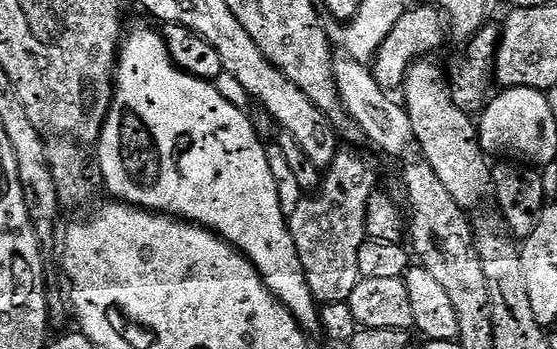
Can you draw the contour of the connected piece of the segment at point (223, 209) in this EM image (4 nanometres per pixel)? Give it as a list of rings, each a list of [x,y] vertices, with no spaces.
[[[140,26],[137,30],[129,29],[126,37],[121,41],[118,57],[116,60],[116,73],[112,87],[112,103],[108,109],[108,115],[104,121],[104,127],[100,133],[100,140],[95,147],[94,154],[98,159],[98,165],[107,193],[113,199],[127,202],[130,206],[138,206],[142,210],[150,210],[153,214],[167,214],[186,222],[191,222],[204,229],[219,234],[225,242],[228,242],[234,249],[239,250],[245,258],[252,262],[252,267],[260,273],[266,288],[280,303],[294,316],[294,320],[305,330],[305,332],[319,331],[320,327],[320,306],[316,298],[310,292],[310,284],[306,284],[306,272],[302,272],[302,260],[298,260],[298,248],[288,231],[288,219],[286,207],[280,203],[278,196],[278,184],[274,180],[274,172],[270,172],[270,160],[268,159],[268,146],[262,141],[262,135],[256,131],[253,119],[247,118],[226,95],[220,90],[215,90],[211,81],[195,78],[193,74],[187,74],[185,70],[176,67],[168,56],[168,49],[163,37],[156,34],[148,26]]]

